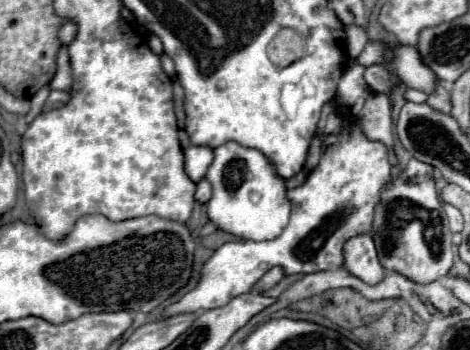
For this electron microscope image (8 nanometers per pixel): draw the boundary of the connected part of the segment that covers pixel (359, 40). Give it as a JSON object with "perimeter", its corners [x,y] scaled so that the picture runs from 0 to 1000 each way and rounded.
{"perimeter":[[[745,71],[736,77],[736,111],[740,111],[740,157],[745,163],[762,163],[762,151],[774,140],[774,129],[783,123],[783,100],[774,83]]]}

